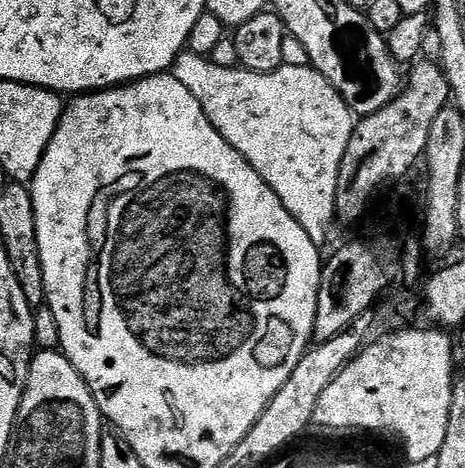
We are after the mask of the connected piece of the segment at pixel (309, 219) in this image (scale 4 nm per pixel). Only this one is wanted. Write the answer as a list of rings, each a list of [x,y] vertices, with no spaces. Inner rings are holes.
[[[183,53],[175,61],[172,74],[186,86],[200,101],[208,121],[246,158],[248,165],[264,177],[264,181],[280,197],[284,209],[292,213],[292,217],[302,226],[304,233],[312,237],[316,244],[325,244],[326,234],[330,226],[336,222],[336,193],[340,165],[344,161],[344,153],[348,149],[348,141],[354,136],[356,116],[350,106],[340,97],[340,93],[313,67],[292,68],[285,65],[274,71],[260,73],[247,71],[241,66],[224,69],[216,65],[205,55]]]

